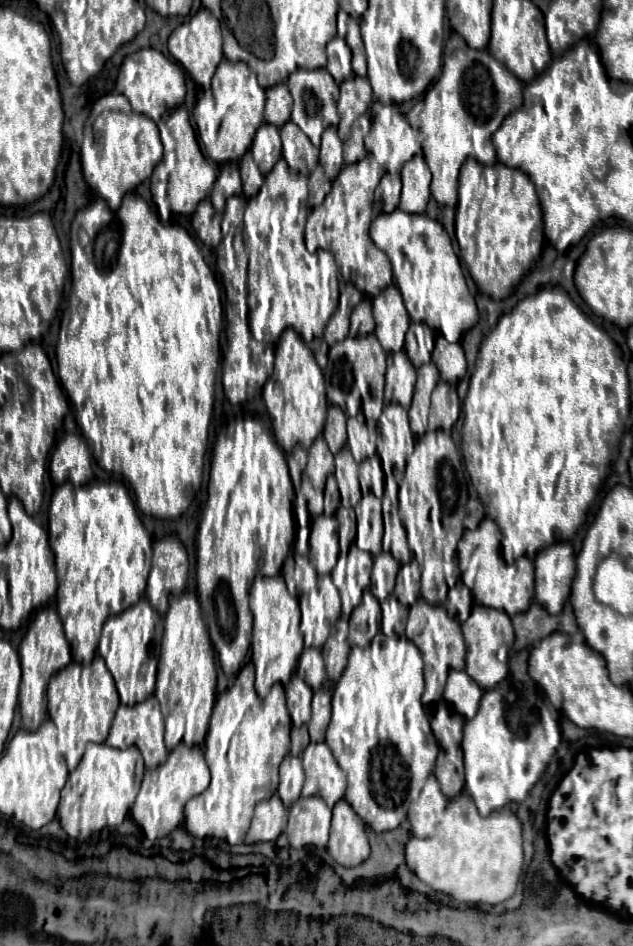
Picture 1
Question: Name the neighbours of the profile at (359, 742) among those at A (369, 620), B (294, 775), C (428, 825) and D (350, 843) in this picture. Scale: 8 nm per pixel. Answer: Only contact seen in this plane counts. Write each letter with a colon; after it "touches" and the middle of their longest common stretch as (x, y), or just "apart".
A: touches (367, 644)
B: apart
C: touches (422, 787)
D: touches (356, 812)

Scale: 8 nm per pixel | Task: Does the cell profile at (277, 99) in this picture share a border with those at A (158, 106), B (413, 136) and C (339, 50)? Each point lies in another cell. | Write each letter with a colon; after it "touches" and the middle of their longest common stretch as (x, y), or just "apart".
A: apart
B: apart
C: apart

